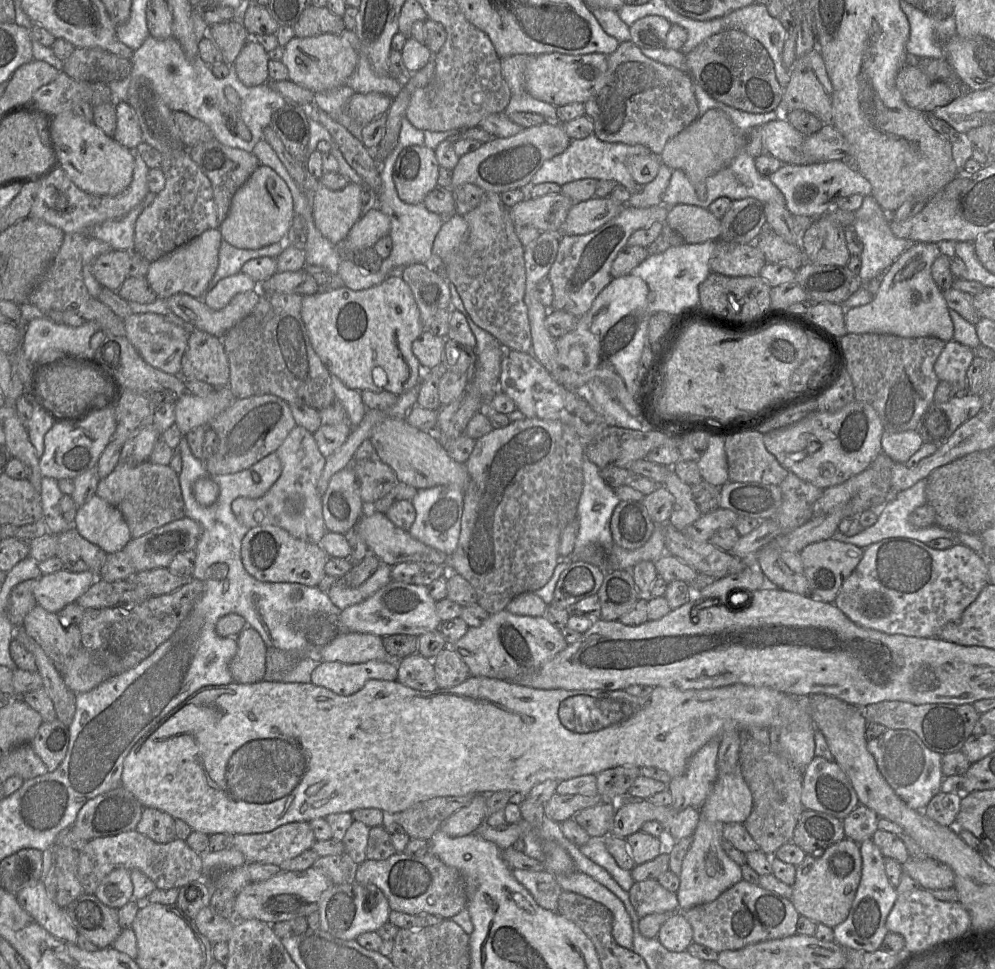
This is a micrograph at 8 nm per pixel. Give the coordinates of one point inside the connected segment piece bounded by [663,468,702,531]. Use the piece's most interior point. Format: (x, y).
(685, 512)

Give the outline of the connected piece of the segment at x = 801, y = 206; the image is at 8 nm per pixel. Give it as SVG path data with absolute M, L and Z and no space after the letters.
M836 159L806 165L783 164L769 178L784 195L786 208L794 217L818 219L828 213L841 197L853 194L872 196L870 182L847 160Z

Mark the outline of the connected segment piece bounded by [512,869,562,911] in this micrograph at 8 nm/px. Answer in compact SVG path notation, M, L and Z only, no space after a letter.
M513 869L516 880L521 883L542 908L557 911L558 898L562 892L556 875L543 871Z

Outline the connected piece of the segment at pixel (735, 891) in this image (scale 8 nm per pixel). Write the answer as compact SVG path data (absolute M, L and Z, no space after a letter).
M742 879L712 902L687 910L678 910L693 929L693 942L722 952L738 950L762 941L782 939L797 934L799 913L792 902L759 885Z

